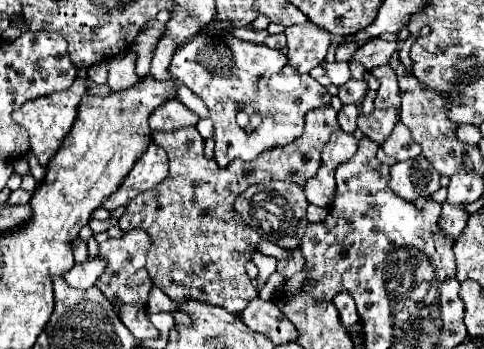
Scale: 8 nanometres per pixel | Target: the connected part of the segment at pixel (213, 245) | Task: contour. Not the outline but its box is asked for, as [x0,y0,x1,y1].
[118,107,338,313]

